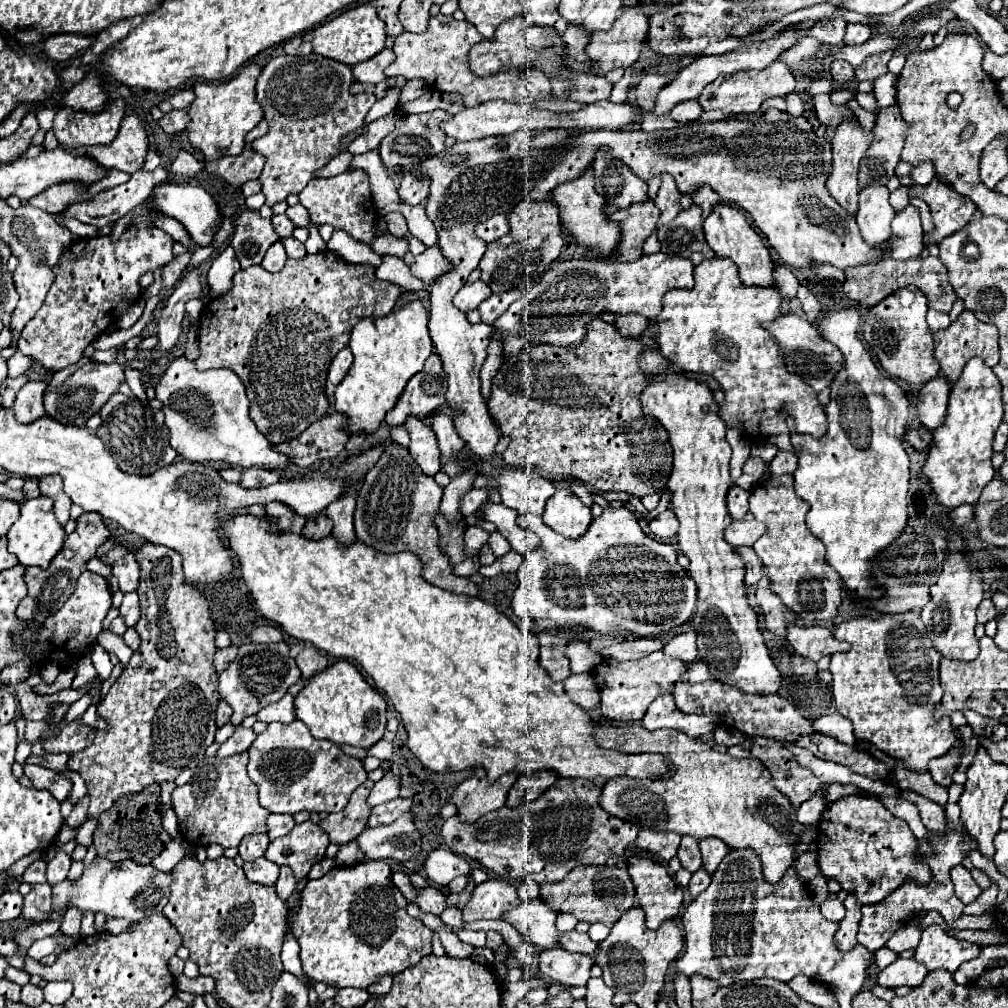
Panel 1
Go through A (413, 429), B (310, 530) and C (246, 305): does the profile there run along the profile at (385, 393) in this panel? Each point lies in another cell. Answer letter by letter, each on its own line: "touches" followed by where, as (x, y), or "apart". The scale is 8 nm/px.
A: apart
B: apart
C: touches (362, 319)

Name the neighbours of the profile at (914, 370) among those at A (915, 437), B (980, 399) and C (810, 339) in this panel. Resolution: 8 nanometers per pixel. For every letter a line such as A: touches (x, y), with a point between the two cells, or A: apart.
A: apart
B: apart
C: apart

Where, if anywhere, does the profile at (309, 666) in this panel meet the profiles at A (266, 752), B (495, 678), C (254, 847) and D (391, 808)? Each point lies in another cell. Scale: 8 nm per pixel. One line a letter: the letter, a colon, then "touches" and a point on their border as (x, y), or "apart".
A: apart
B: touches (319, 649)
C: apart
D: apart

